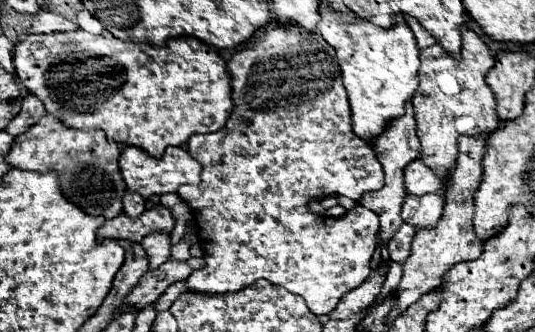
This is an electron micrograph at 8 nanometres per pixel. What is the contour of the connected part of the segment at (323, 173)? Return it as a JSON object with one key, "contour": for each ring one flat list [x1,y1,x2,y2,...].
{"contour":[[277,25,275,31,267,31,259,41,255,41,253,45,245,47,243,51,237,51,231,61,227,63,227,73,231,75,231,97,233,97,233,111,225,123,223,129,219,129,217,133,209,133,209,135,193,135,187,143,187,153,197,159,203,167,201,171,201,183,199,185,185,185,177,191,177,195,191,207,193,211,193,221,199,227,199,241,203,245,205,251,205,259,207,265,199,271,193,271,189,275,189,279,185,281,187,291,191,293,235,293,247,285,251,285,257,279,267,279,273,285,281,285,287,291,299,295,305,299,307,307,311,309,311,313,315,315,327,315,331,313,337,303,341,301,341,297,359,287,361,281,367,279,367,275,371,273,371,257,375,253,375,235,379,229,379,221,377,217,357,205,353,211,347,211,345,217,341,219,331,219,331,217,321,217,315,215,307,209,307,203,319,197,329,197,329,195,343,195,349,199,359,199,363,193,369,191,377,191,383,185,383,169,373,153,373,149,369,145,365,145,365,141,357,141,357,137,353,137,353,133,349,133,349,103,345,101,345,87,341,85,341,69,337,69,337,59,333,49,329,49,329,45,325,45,323,37,317,33,305,33,303,29,297,27,281,27]]}

